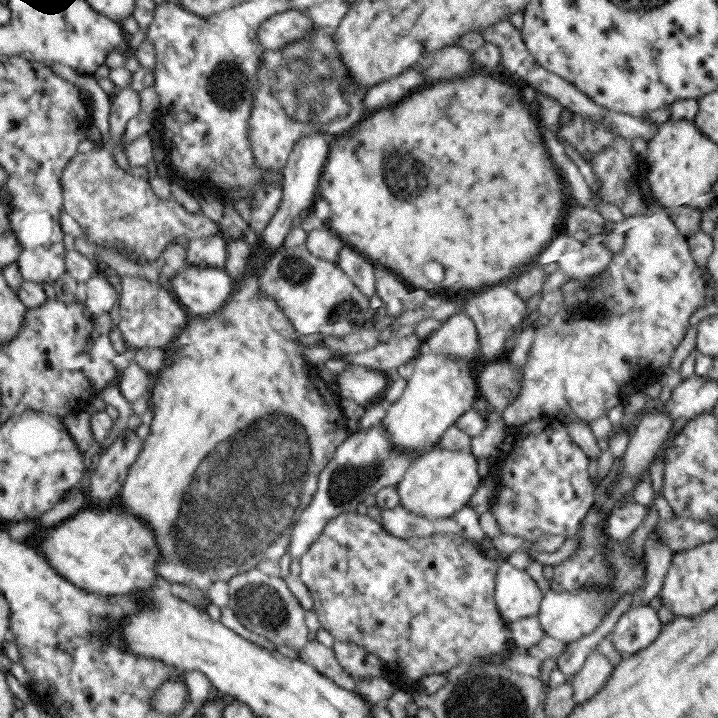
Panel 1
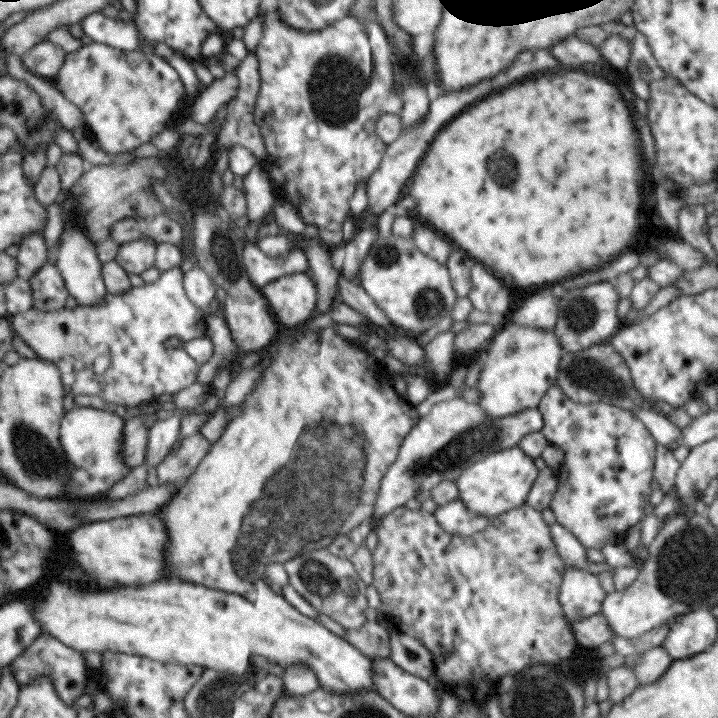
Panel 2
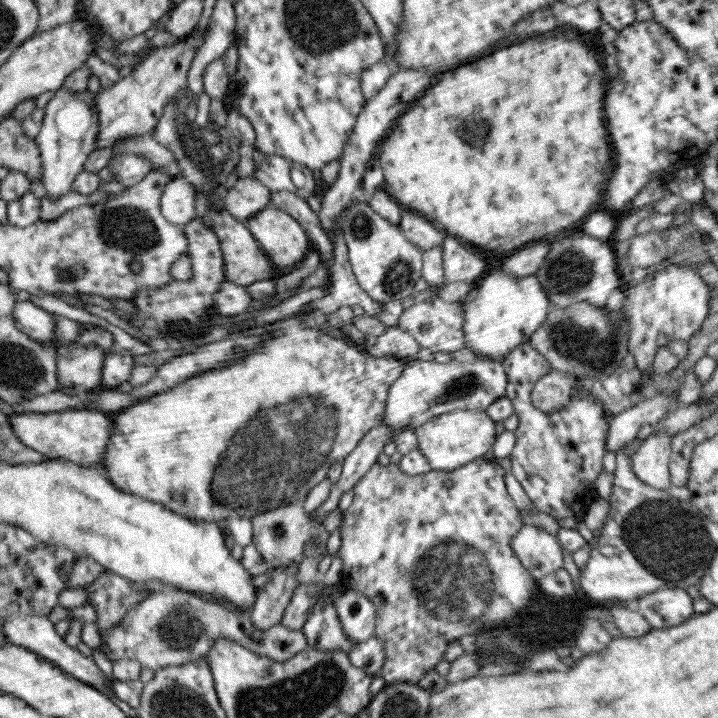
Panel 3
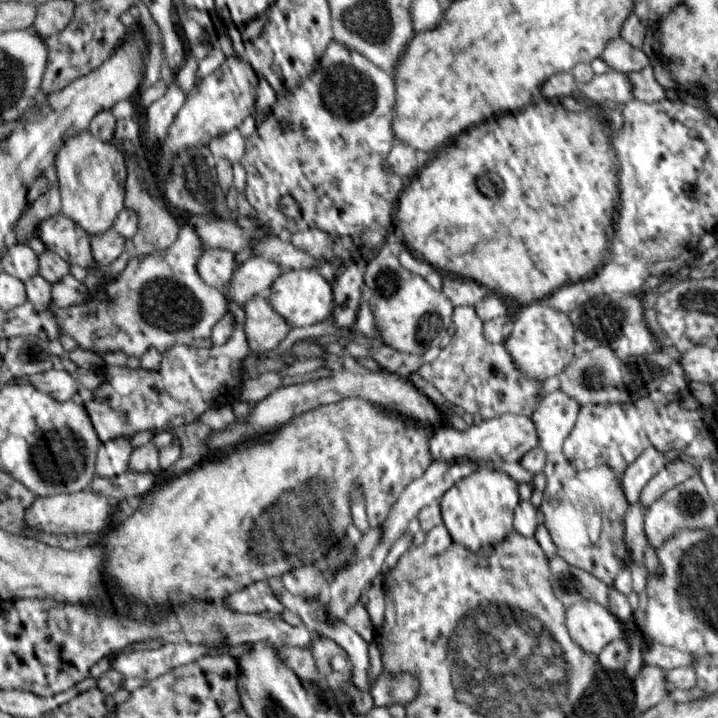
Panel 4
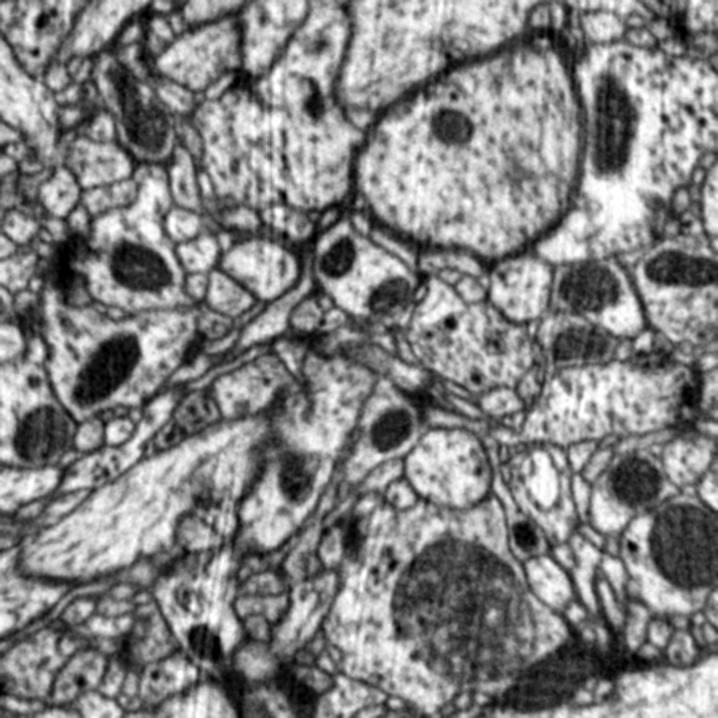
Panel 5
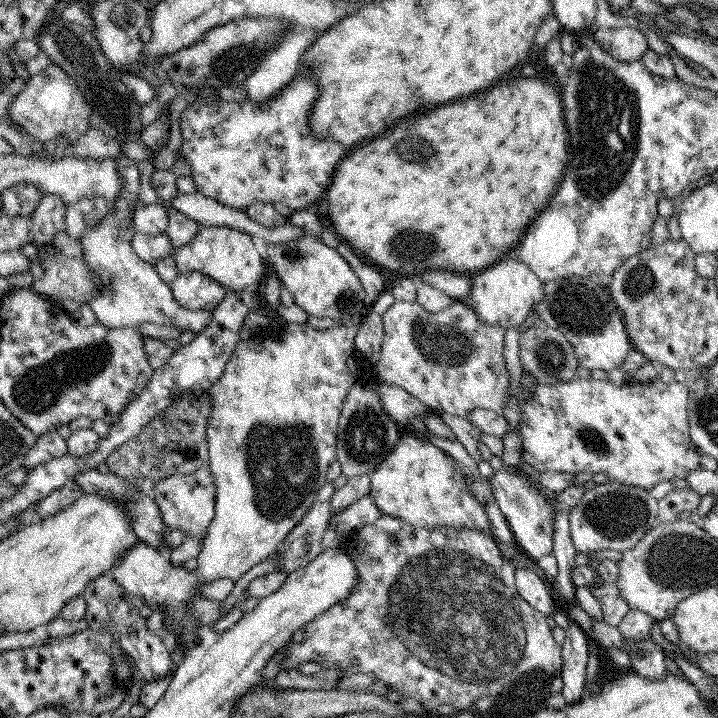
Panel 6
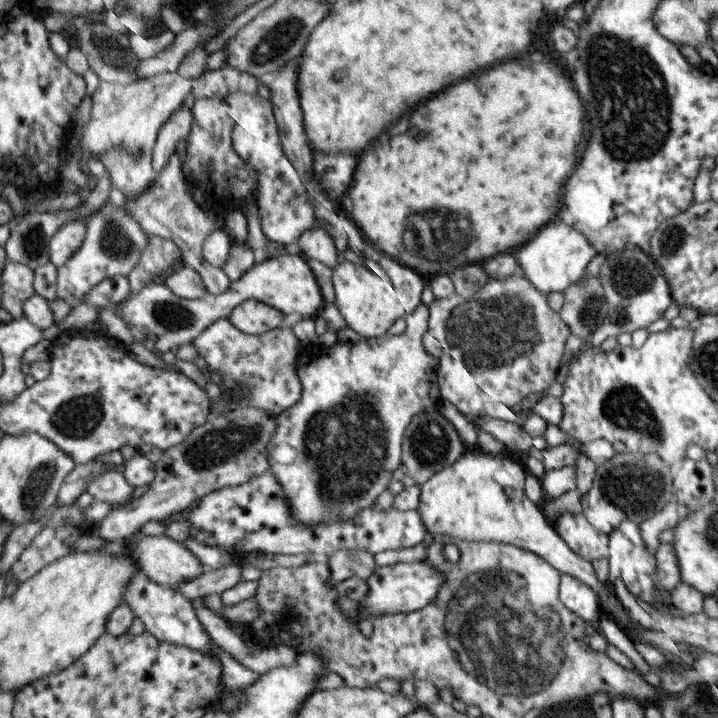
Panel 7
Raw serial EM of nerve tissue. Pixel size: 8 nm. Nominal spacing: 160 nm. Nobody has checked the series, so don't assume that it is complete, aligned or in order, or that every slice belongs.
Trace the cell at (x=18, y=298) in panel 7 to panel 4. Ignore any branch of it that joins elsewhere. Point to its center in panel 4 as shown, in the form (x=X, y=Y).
(x=20, y=261)

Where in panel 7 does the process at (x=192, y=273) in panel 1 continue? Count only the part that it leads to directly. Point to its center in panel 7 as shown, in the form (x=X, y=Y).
(x=288, y=282)

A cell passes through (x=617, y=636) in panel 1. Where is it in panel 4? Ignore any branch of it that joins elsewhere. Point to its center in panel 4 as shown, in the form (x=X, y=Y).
(x=713, y=674)

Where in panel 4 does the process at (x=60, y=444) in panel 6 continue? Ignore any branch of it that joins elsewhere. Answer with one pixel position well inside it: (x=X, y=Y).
(x=113, y=459)

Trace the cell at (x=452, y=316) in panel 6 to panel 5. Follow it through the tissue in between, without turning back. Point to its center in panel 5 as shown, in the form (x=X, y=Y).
(x=474, y=345)

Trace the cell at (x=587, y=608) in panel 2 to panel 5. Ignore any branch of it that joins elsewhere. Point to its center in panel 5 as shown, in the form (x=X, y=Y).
(x=550, y=583)

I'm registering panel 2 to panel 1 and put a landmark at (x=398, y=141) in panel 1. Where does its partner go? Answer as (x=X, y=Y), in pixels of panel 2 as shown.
(x=497, y=128)

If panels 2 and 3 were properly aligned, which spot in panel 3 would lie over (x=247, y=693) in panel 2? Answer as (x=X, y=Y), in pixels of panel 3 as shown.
(x=195, y=654)

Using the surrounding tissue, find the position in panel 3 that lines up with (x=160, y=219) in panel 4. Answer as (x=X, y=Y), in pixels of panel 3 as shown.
(x=139, y=151)

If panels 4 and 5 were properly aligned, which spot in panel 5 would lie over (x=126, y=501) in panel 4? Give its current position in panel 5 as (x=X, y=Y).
(x=101, y=463)

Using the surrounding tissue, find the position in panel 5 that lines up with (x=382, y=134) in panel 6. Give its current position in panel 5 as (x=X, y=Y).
(x=400, y=109)

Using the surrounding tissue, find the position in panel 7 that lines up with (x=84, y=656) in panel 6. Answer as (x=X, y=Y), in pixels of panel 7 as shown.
(x=130, y=675)

